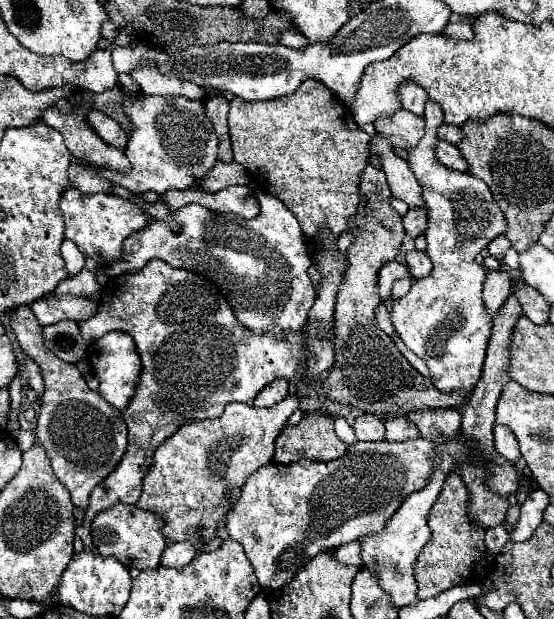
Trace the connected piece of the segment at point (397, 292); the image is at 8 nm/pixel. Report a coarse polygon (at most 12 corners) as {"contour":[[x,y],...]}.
{"contour":[[398,279],[390,299],[404,297],[410,289],[410,279]]}

